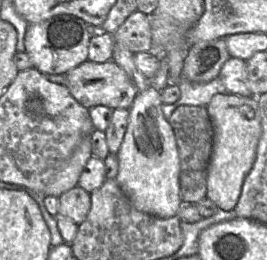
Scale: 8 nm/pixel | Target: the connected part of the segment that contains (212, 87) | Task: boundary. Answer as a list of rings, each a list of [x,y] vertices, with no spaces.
[[[219,77],[207,83],[196,83],[181,79],[179,87],[181,90],[180,99],[174,104],[163,104],[162,106],[163,115],[167,121],[178,106],[192,105],[207,107],[216,94],[227,93]]]

